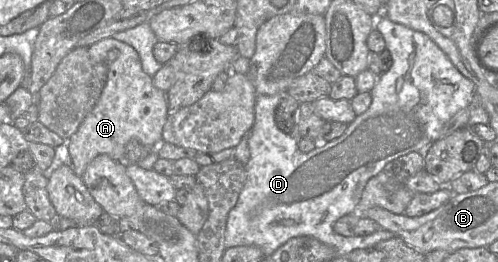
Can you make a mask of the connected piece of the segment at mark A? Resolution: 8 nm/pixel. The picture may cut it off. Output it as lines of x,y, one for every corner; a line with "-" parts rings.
108,37
91,45
89,55
93,62
106,64
106,84
94,109
84,119
78,130
67,140
72,160
71,167
80,178
90,162
100,154
107,154
115,160
125,162
126,145
130,141
137,141
144,146
155,149
163,142
163,128
170,114
166,93
156,88
153,77
143,71
140,57
132,46

